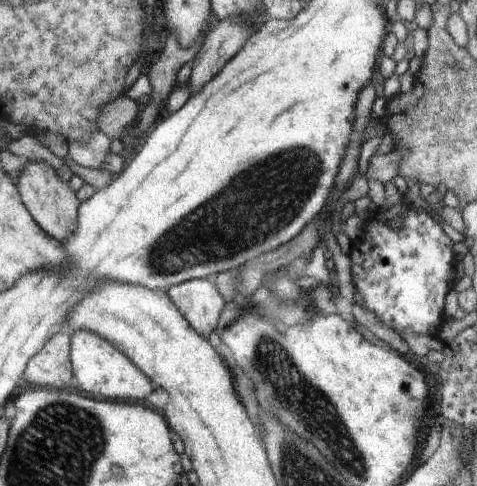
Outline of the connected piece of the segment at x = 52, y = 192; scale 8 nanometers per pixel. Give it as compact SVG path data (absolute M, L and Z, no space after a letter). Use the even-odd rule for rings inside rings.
M27 161L24 170L18 175L18 192L24 206L28 209L30 216L40 228L59 243L70 238L72 232L76 232L77 210L81 203L76 192L70 188L68 182L60 180L56 170L46 162Z

